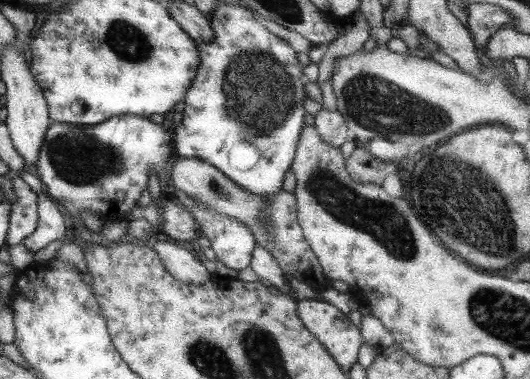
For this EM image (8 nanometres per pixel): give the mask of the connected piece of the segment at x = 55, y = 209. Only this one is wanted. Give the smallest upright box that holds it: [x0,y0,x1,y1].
[22,190,65,254]

